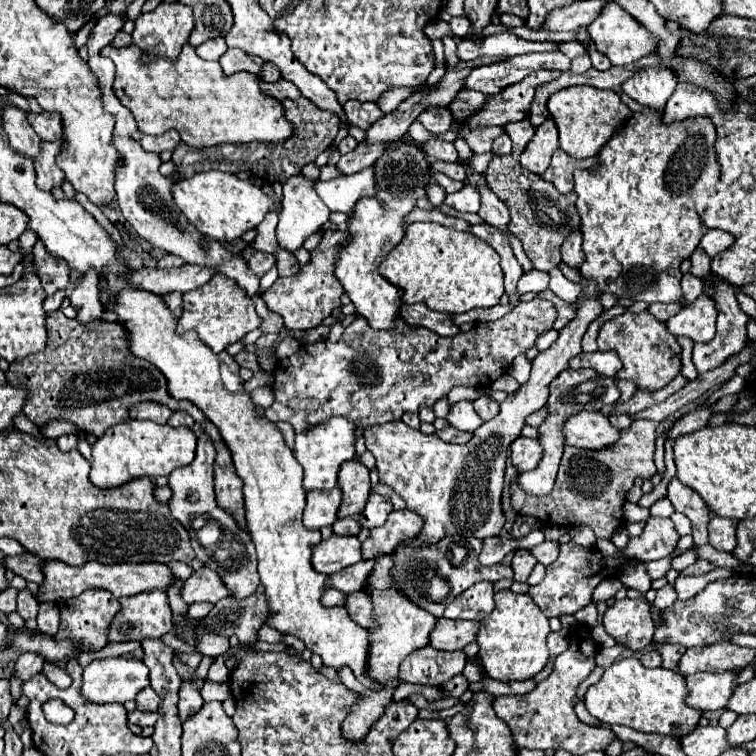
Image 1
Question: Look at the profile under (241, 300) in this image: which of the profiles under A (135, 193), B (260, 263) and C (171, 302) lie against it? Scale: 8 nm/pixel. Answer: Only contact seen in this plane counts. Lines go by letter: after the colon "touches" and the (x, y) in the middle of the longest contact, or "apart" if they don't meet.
A: touches (236, 281)
B: apart
C: touches (182, 306)

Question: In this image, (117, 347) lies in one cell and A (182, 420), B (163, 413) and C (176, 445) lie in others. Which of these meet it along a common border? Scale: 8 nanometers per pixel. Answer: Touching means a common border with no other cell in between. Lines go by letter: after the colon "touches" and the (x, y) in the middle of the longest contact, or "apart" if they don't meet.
A: touches (186, 413)
B: touches (150, 401)
C: touches (113, 425)

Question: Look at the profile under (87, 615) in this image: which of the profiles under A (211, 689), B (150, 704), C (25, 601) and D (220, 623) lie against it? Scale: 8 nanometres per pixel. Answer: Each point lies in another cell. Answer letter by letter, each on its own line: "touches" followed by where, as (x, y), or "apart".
A: apart
B: apart
C: apart
D: apart

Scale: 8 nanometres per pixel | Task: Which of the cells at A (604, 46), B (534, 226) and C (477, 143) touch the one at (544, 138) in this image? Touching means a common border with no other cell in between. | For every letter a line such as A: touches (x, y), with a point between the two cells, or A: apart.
A: apart
B: touches (522, 152)
C: apart

